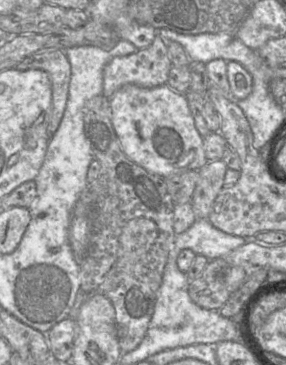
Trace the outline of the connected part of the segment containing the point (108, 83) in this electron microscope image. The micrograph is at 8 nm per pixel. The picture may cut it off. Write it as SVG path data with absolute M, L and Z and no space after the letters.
M156 35L152 44L127 56L114 57L103 70L103 92L107 98L121 87L133 84L153 88L167 84L173 64L166 42Z

